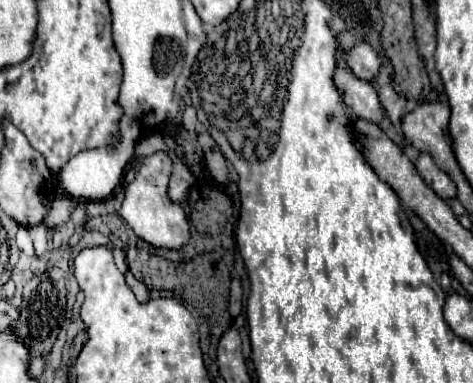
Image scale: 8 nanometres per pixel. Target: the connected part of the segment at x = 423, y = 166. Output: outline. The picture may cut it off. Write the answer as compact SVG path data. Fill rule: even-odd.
M421 153L419 159L415 161L415 167L419 171L419 175L423 177L423 181L443 199L453 199L457 195L457 189L453 187L453 181L449 179L449 175L445 175L431 159L429 153Z

